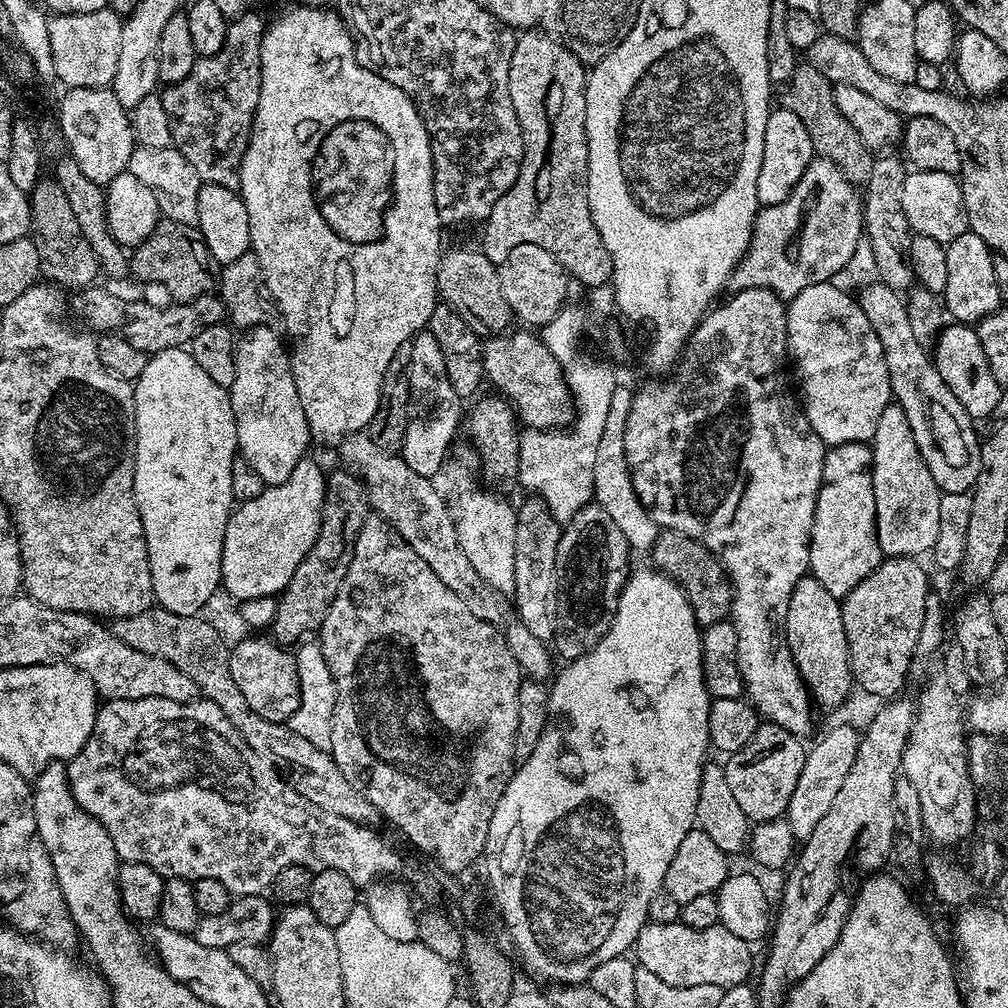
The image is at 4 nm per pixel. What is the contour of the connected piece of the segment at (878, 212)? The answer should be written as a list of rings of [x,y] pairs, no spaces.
[[[880,154],[873,159],[870,178],[862,188],[864,236],[870,242],[870,246],[874,246],[879,281],[896,292],[903,293],[914,284],[912,264],[908,261],[908,247],[912,245],[912,236],[906,222],[906,214],[902,214],[902,186],[906,182],[908,172],[905,161],[899,155],[884,155],[888,154]]]

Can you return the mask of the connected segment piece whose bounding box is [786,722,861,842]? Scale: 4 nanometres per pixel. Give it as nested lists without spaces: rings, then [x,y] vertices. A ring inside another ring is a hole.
[[[842,722],[837,728],[832,728],[813,748],[807,749],[804,758],[804,769],[798,774],[798,786],[794,786],[794,795],[790,798],[786,818],[790,822],[790,830],[794,830],[797,841],[804,841],[814,834],[818,809],[820,812],[830,810],[846,774],[850,774],[850,766],[854,766],[854,758],[858,754],[861,733],[848,722]],[[812,772],[820,772],[817,778]]]

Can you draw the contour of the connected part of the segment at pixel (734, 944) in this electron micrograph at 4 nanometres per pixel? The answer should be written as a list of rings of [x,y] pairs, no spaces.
[[[679,922],[674,924],[647,923],[638,934],[634,945],[634,956],[639,967],[650,970],[662,982],[670,982],[670,986],[718,986],[719,988],[733,988],[736,984],[745,983],[752,972],[752,952],[750,944],[730,934],[720,923],[710,926],[706,930],[694,930],[690,926]]]

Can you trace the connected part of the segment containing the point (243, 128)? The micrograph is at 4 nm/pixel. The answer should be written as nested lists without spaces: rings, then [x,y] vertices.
[[[248,10],[235,17],[228,25],[225,44],[220,52],[213,56],[201,56],[196,61],[194,70],[182,78],[182,82],[165,87],[162,92],[162,106],[170,118],[172,147],[178,149],[182,158],[194,166],[204,184],[217,184],[227,188],[239,189],[240,167],[246,154],[248,139],[252,133],[254,114],[258,110],[260,97],[260,47],[264,37],[266,20],[255,10]]]

